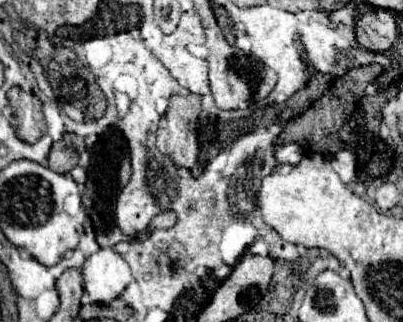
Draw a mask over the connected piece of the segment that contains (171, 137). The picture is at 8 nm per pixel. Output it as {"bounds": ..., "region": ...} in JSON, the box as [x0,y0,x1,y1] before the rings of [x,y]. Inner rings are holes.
{"bounds":[156,95,200,169],"region":[[[172,95],[170,105],[158,123],[156,145],[176,167],[192,169],[198,159],[198,115],[200,95]]]}

